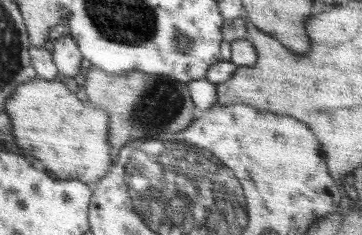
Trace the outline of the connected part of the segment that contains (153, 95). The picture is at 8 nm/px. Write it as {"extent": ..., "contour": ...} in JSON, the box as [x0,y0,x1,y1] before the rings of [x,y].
{"extent":[81,67,195,163],"contour":[[[92,67],[85,85],[81,87],[81,96],[95,106],[106,110],[110,116],[110,157],[114,163],[121,148],[136,139],[156,139],[162,133],[175,133],[190,126],[195,119],[195,107],[187,83],[173,77],[145,74],[131,71],[122,75],[108,75]]]}

